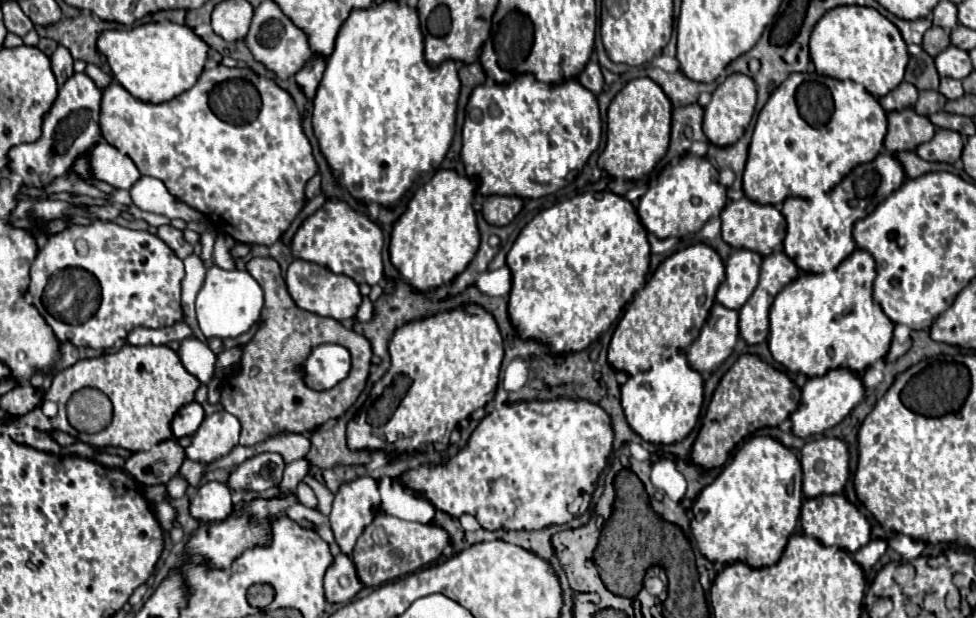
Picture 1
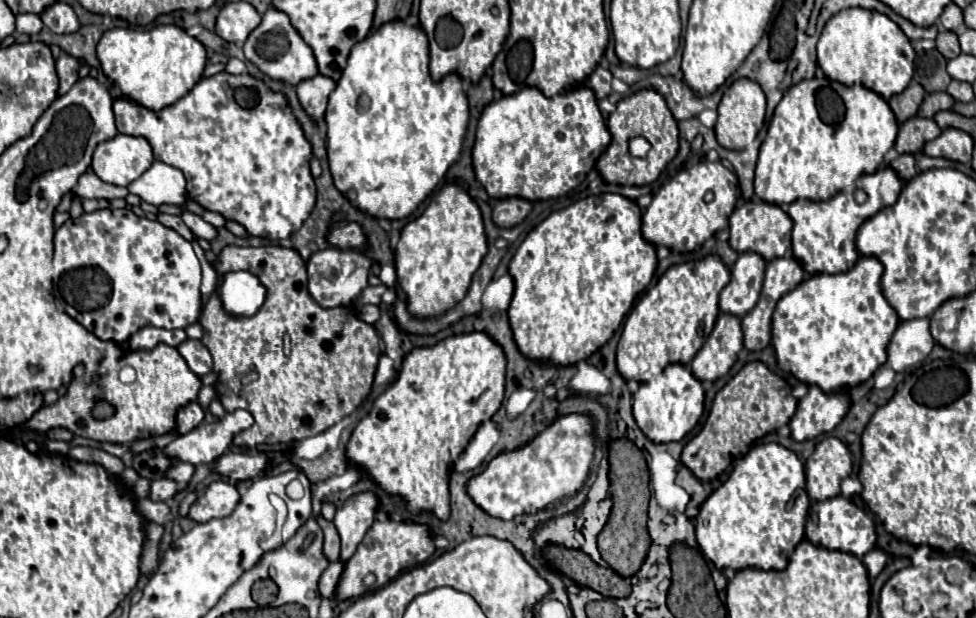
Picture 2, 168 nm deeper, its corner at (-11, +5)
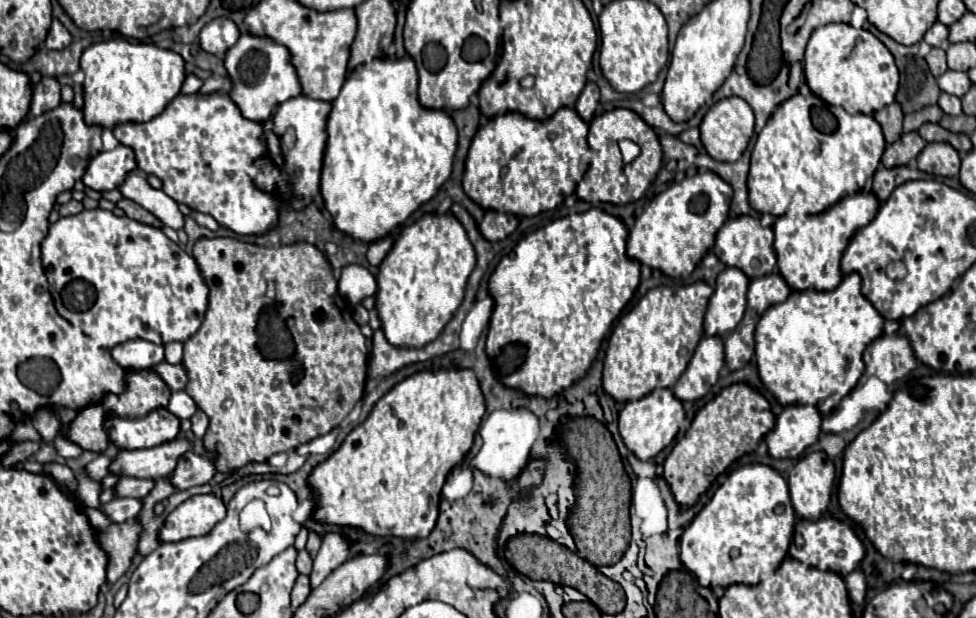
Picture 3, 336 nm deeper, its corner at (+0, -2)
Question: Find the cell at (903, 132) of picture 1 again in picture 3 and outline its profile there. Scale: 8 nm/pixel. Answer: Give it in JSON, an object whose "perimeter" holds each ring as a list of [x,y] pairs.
{"perimeter":[[[909,132],[909,134],[901,134],[901,138],[895,144],[889,144],[883,152],[883,166],[885,168],[895,168],[895,166],[905,166],[909,164],[913,158],[917,158],[917,154],[925,148],[925,140],[917,134],[917,132]]]}

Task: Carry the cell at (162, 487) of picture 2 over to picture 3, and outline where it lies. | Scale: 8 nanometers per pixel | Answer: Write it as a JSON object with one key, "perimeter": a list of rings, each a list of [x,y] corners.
{"perimeter":[[[113,498],[107,504],[101,504],[99,508],[111,522],[127,522],[137,518],[139,510],[141,510],[141,500],[131,500],[131,498]]]}

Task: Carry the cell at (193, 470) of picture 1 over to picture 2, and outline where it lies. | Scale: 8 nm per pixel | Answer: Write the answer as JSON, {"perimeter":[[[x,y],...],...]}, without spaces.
{"perimeter":[[[178,461],[178,465],[174,465],[174,469],[170,469],[170,473],[166,473],[166,477],[178,481],[178,485],[184,489],[190,481],[190,477],[194,475],[194,465],[190,463],[184,463],[184,461]]]}

